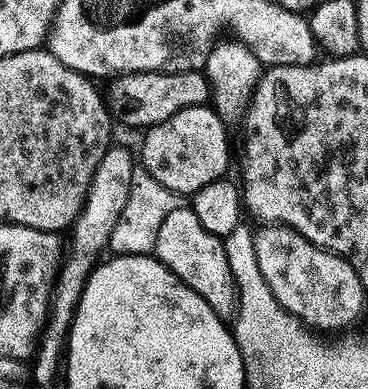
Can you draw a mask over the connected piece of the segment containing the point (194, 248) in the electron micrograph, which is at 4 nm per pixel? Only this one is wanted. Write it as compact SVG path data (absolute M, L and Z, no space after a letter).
M193 209L176 210L171 212L171 216L167 216L167 220L163 220L163 228L159 228L155 257L180 282L203 296L203 300L207 300L207 304L221 319L236 319L239 307L237 281L233 279L225 243L207 228L203 228L203 224L199 224L199 216L195 216Z

